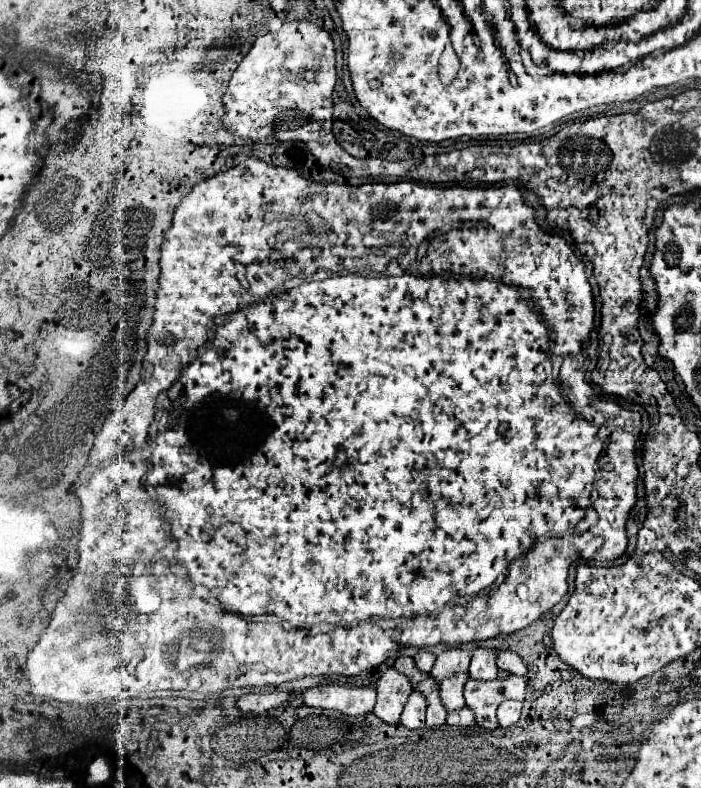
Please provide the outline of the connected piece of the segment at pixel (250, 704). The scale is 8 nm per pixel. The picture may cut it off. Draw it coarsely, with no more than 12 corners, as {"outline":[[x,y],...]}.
{"outline":[[246,693],[236,699],[244,714],[261,715],[286,701],[280,693]]}

